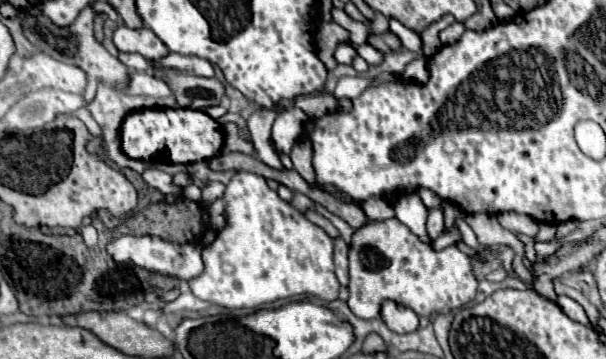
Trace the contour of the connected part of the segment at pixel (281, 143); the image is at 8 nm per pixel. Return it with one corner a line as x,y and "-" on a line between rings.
288,108
276,116
276,130
272,128
272,142
278,154
290,154
296,138
300,138
306,128
306,120
306,114
298,108

